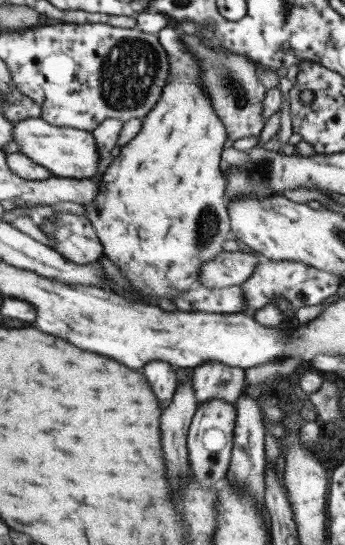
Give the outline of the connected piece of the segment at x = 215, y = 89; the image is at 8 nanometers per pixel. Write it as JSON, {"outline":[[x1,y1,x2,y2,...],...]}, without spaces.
{"outline":[[185,32,179,35,187,51,192,53,200,63,200,79,208,91,216,115,224,124,227,139,236,141,236,139,260,135,265,123,262,118,262,105,267,89,256,74,256,66,246,56,210,47,196,35,188,35]]}

